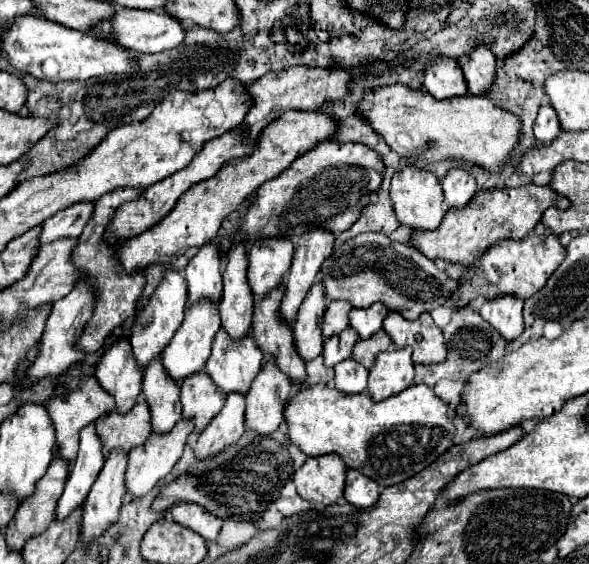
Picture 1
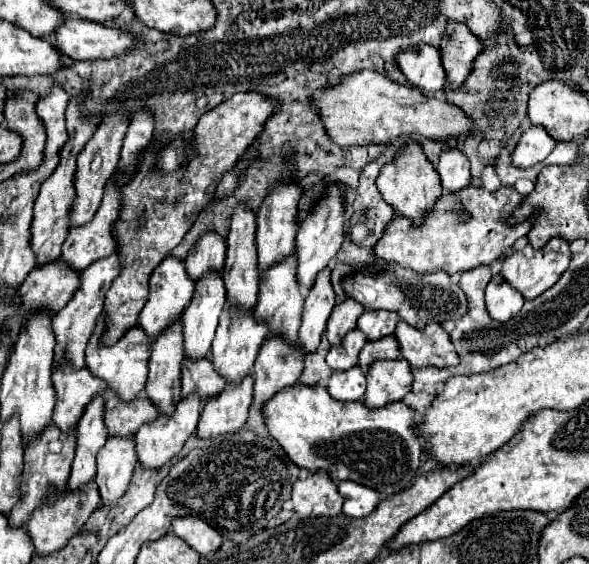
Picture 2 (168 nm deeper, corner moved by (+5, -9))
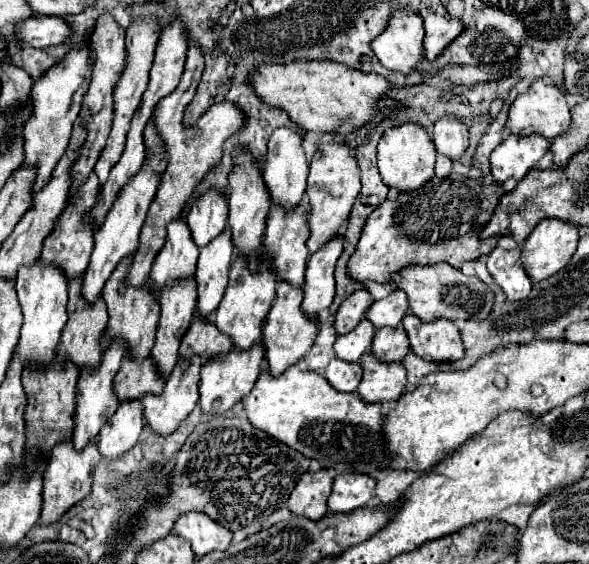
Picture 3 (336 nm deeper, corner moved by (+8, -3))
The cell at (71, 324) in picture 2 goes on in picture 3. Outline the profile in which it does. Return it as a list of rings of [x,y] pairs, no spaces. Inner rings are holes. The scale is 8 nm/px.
[[[152,119],[148,121],[146,131],[144,131],[144,145],[148,149],[144,167],[120,191],[120,195],[116,197],[110,213],[106,215],[104,225],[94,233],[94,251],[92,251],[92,257],[90,257],[90,265],[88,265],[86,273],[84,273],[84,281],[82,281],[82,297],[84,297],[84,301],[96,301],[100,291],[102,291],[102,287],[104,287],[104,283],[114,273],[114,269],[120,265],[120,261],[124,257],[136,253],[136,249],[138,249],[140,227],[144,223],[146,211],[150,207],[150,201],[156,195],[156,185],[160,183],[160,173],[166,167],[166,163],[164,163],[166,161],[166,157],[164,157],[166,155],[164,153],[164,143],[160,141],[160,137],[156,137],[156,129],[152,125]]]

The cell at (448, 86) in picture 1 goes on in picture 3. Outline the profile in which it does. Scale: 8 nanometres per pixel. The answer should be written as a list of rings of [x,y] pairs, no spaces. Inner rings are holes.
[[[396,11],[386,31],[372,41],[372,51],[390,71],[410,73],[424,59],[424,23],[420,15]]]

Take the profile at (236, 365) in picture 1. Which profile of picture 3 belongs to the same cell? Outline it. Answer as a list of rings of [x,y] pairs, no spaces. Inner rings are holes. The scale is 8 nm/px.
[[[264,253],[260,255],[260,267],[258,273],[252,275],[246,269],[246,261],[240,257],[234,257],[232,261],[232,269],[230,269],[230,283],[226,287],[226,293],[220,301],[220,307],[214,315],[214,325],[232,339],[232,345],[240,351],[250,349],[256,341],[260,341],[262,335],[262,325],[264,319],[274,303],[276,297],[276,279],[272,275],[272,271],[268,269],[266,261],[264,261]]]

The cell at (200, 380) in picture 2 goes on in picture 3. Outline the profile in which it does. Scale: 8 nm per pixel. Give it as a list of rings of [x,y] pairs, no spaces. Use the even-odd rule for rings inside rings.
[[[194,317],[186,335],[182,337],[180,345],[180,357],[192,359],[202,357],[204,361],[214,357],[224,357],[232,349],[232,341],[220,333],[212,321],[202,321],[200,317]]]

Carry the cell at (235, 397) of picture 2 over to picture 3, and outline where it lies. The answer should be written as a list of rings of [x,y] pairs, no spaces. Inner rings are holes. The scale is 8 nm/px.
[[[256,343],[248,351],[238,351],[232,347],[226,357],[204,363],[200,371],[200,377],[202,377],[200,379],[200,409],[210,415],[222,415],[230,411],[236,403],[242,403],[244,397],[252,391],[260,375],[260,367],[264,363],[262,359],[264,359],[264,347]]]

